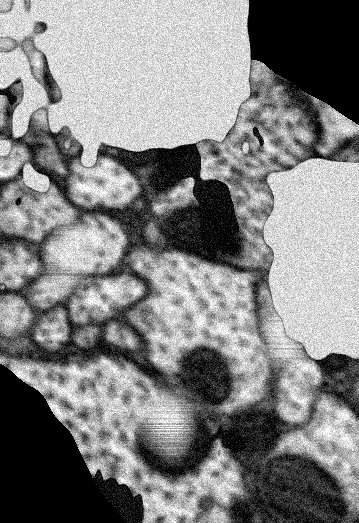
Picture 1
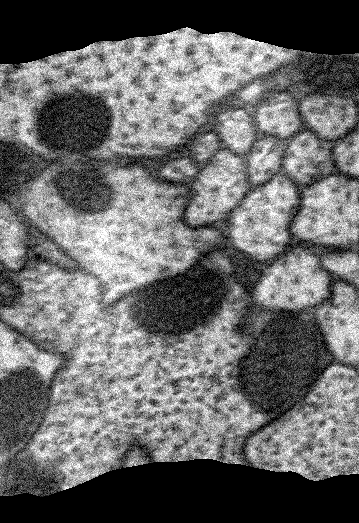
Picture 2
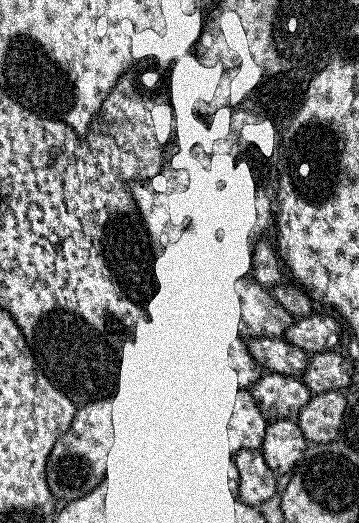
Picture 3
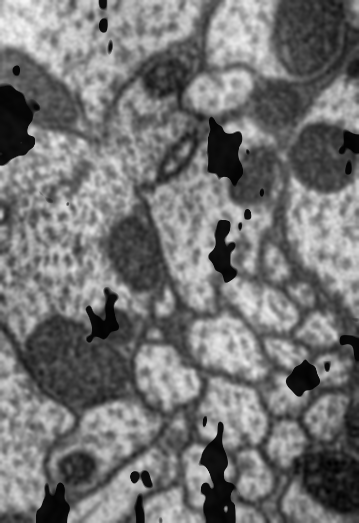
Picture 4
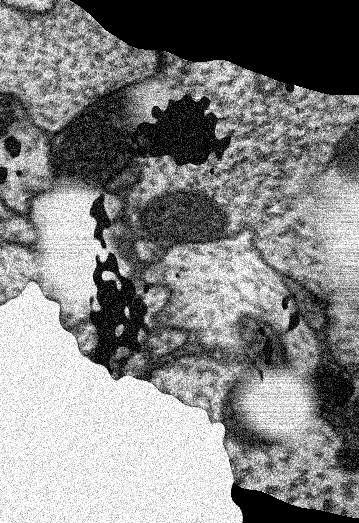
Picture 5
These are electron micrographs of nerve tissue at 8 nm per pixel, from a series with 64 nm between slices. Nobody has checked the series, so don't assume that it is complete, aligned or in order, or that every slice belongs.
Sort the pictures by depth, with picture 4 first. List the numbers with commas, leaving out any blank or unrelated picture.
4, 1, 3, 2, 5

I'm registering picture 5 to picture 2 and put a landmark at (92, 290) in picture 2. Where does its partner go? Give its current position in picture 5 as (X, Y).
(263, 246)

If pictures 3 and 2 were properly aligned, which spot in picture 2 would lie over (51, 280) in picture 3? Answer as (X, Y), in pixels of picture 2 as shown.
(213, 392)

